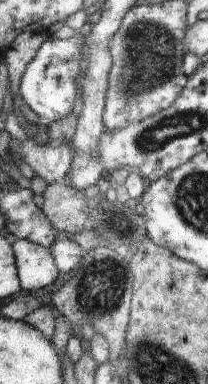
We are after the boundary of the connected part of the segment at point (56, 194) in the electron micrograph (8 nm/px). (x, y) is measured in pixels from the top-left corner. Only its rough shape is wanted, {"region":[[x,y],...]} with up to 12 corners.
{"region":[[47,186],[41,209],[59,234],[87,227],[83,192]]}

